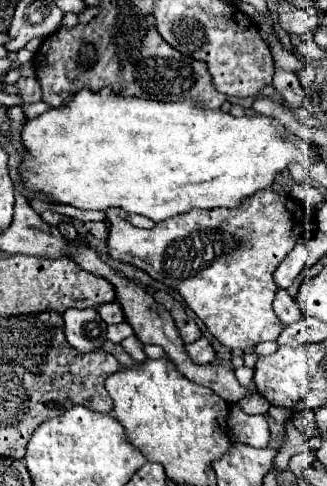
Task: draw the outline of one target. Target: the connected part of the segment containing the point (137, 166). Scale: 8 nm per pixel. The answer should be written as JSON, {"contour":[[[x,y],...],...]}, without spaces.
{"contour":[[[104,88],[102,92],[88,92],[88,90],[80,90],[72,102],[68,102],[64,108],[56,108],[50,110],[34,120],[28,120],[22,128],[22,144],[26,148],[26,158],[22,160],[22,180],[28,186],[28,190],[32,192],[44,192],[48,194],[54,202],[58,204],[70,204],[74,208],[80,210],[108,210],[110,206],[120,206],[128,212],[134,214],[142,214],[154,222],[162,222],[168,220],[176,214],[188,212],[190,208],[216,208],[216,206],[224,206],[224,208],[238,208],[248,196],[256,194],[258,190],[270,188],[276,180],[276,176],[284,170],[288,170],[292,164],[300,164],[300,150],[298,146],[290,140],[290,130],[280,124],[276,118],[272,116],[264,116],[264,114],[254,114],[254,116],[242,116],[236,118],[230,112],[224,112],[222,108],[210,110],[204,106],[198,106],[194,100],[184,100],[184,102],[154,102],[154,100],[144,100],[144,98],[122,98],[116,96],[112,92],[108,92],[108,88]]]}

